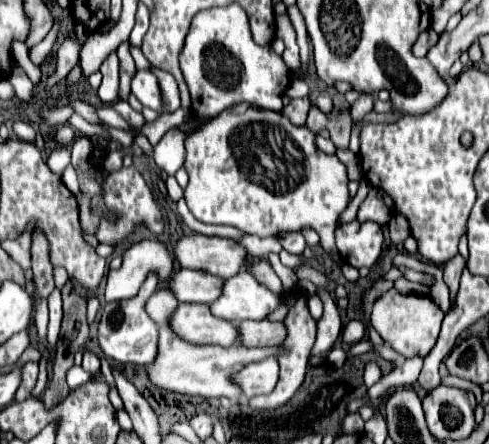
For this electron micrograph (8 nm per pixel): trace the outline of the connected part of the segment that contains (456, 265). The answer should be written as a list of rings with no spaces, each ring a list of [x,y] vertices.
[[[457,255],[455,259],[451,259],[443,267],[443,281],[445,281],[445,285],[451,291],[451,305],[455,303],[455,295],[457,295],[457,289],[459,289],[459,277],[461,277],[463,267],[465,267],[465,259],[461,255]]]

